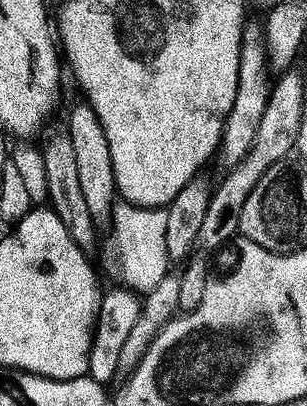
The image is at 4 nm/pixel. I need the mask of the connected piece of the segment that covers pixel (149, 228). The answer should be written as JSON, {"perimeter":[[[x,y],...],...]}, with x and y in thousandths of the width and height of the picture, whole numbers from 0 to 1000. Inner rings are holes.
{"perimeter":[[[391,495],[355,530],[362,576],[375,584],[375,626],[388,633],[397,690],[440,719],[495,714],[550,672],[550,638],[537,611],[537,559],[554,532],[515,507],[433,507]]]}

